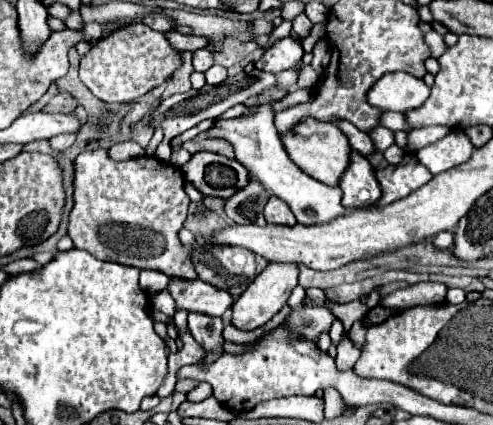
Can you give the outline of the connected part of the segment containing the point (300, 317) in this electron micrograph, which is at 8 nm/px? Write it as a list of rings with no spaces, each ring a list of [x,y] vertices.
[[[296,286],[292,296],[288,298],[290,314],[284,326],[298,338],[318,342],[320,334],[330,330],[336,316],[328,306],[310,306],[304,300],[306,300],[306,290],[302,286]]]

